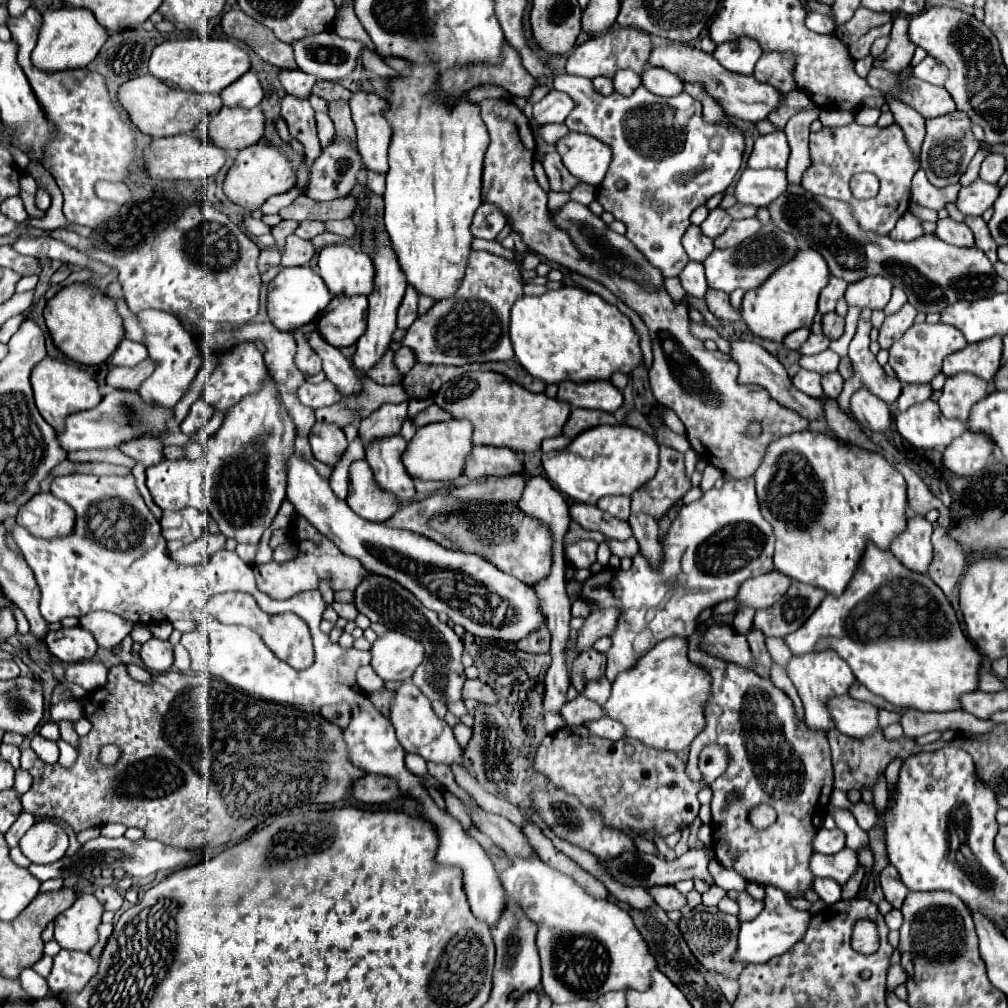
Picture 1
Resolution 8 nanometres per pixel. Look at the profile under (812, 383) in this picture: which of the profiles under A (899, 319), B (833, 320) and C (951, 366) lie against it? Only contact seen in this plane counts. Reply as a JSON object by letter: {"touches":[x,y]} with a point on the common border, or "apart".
{"A":"apart","B":"apart","C":"apart"}

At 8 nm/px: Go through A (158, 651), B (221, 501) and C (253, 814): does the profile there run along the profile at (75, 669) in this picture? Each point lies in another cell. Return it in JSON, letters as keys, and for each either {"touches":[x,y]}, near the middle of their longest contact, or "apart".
{"A":"apart","B":"apart","C":{"touches":[102,684]}}

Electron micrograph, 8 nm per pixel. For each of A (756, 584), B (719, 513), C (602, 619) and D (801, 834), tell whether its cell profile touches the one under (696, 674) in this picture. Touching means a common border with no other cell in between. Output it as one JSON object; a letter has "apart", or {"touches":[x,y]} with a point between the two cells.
{"A":"apart","B":{"touches":[625,669]},"C":"apart","D":{"touches":[707,691]}}

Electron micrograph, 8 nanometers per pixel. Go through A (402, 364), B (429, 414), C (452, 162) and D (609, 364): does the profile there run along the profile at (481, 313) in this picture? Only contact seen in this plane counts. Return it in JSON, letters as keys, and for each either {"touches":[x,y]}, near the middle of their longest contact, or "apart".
{"A":{"touches":[412,352]},"B":"apart","C":{"touches":[460,284]},"D":{"touches":[509,327]}}

